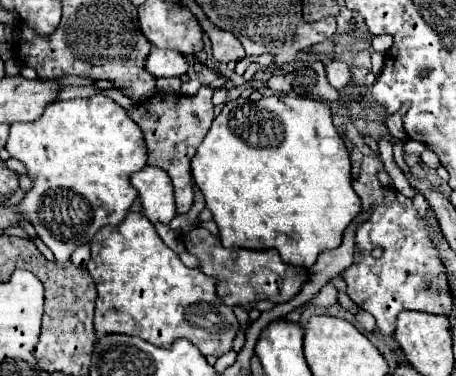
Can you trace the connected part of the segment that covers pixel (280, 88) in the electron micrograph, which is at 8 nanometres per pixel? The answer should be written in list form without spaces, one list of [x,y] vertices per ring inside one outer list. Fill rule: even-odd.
[[[292,72],[280,74],[280,76],[270,76],[268,88],[276,90],[276,92],[284,92],[284,94],[292,92]]]

